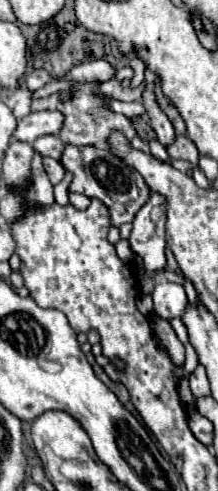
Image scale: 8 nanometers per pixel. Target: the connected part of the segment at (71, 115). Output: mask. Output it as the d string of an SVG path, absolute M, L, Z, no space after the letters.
M83 83L81 87L75 87L71 89L73 93L73 99L69 99L67 103L61 101L61 95L63 93L55 93L47 99L33 99L31 103L31 111L43 111L43 109L59 109L63 115L65 115L65 123L63 123L63 129L61 129L61 139L65 143L71 143L71 145L93 145L93 147L99 147L99 149L109 149L107 145L107 137L111 133L111 129L119 129L121 133L125 133L125 137L133 139L135 137L135 129L131 127L131 121L125 117L125 115L119 115L119 113L113 113L109 111L99 99L93 97L95 93L95 85L91 83Z

